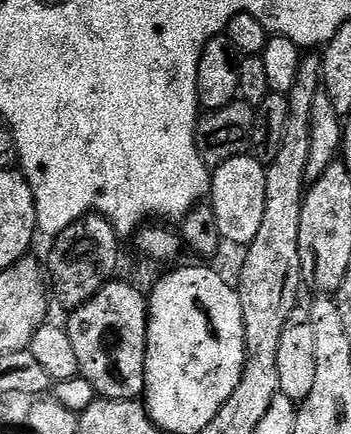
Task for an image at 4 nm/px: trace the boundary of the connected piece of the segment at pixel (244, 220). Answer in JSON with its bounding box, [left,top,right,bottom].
[211,153,267,245]

